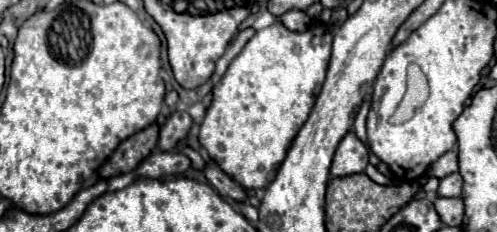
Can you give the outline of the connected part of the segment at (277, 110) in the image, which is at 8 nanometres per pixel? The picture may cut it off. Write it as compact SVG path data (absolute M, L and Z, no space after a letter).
M278 19L268 29L256 31L254 37L244 45L242 53L230 63L226 75L214 87L212 105L206 109L200 125L200 143L206 147L210 159L218 163L222 171L232 175L246 189L260 189L272 183L288 147L292 135L300 129L300 123L308 117L308 97L314 97L324 82L332 51L333 36L330 27L322 21L312 21L306 31L296 33L282 25Z

